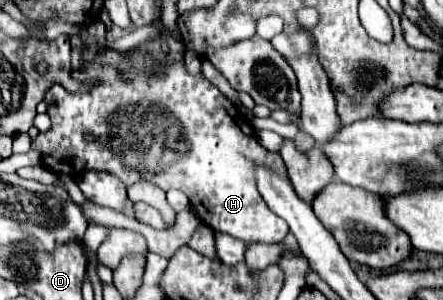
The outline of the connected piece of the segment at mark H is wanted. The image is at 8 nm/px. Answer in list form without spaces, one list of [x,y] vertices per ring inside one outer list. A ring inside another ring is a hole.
[[[171,59],[167,63],[169,65],[165,69],[165,77],[141,75],[139,79],[123,81],[117,69],[93,61],[85,65],[85,69],[71,73],[71,77],[77,81],[95,81],[91,91],[69,93],[61,85],[53,85],[53,89],[49,89],[49,93],[45,95],[45,101],[49,105],[47,113],[53,121],[53,127],[47,133],[39,133],[33,141],[33,149],[41,153],[43,165],[49,171],[73,175],[75,179],[77,173],[85,169],[109,169],[111,173],[121,177],[127,187],[137,183],[139,179],[147,179],[161,185],[165,191],[179,189],[187,193],[201,221],[213,231],[227,233],[245,243],[281,243],[289,227],[281,217],[267,209],[263,197],[259,195],[255,167],[269,165],[271,169],[277,169],[281,177],[287,177],[283,159],[279,157],[279,153],[271,153],[259,143],[241,109],[229,103],[229,99],[221,95],[215,85],[209,85],[209,81],[205,79],[191,77],[183,63],[175,63]],[[85,129],[93,133],[93,143],[83,141]]]

